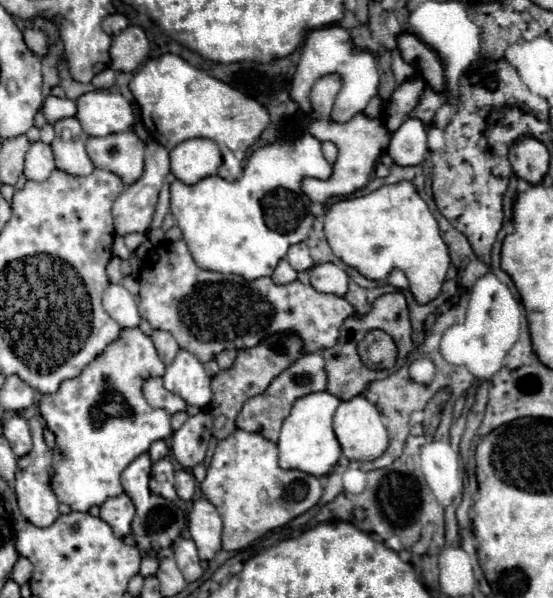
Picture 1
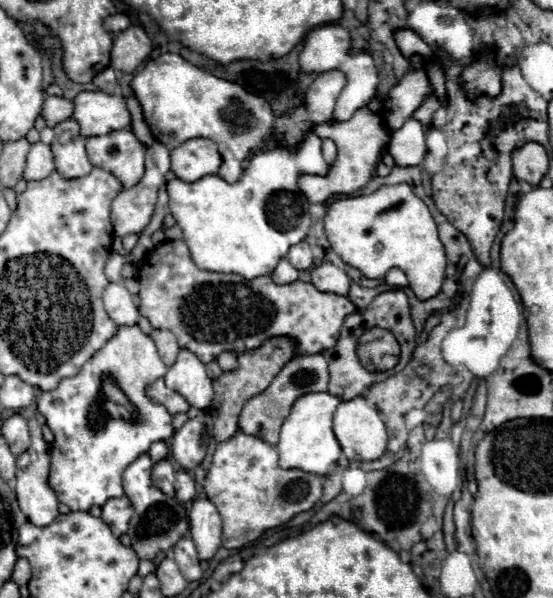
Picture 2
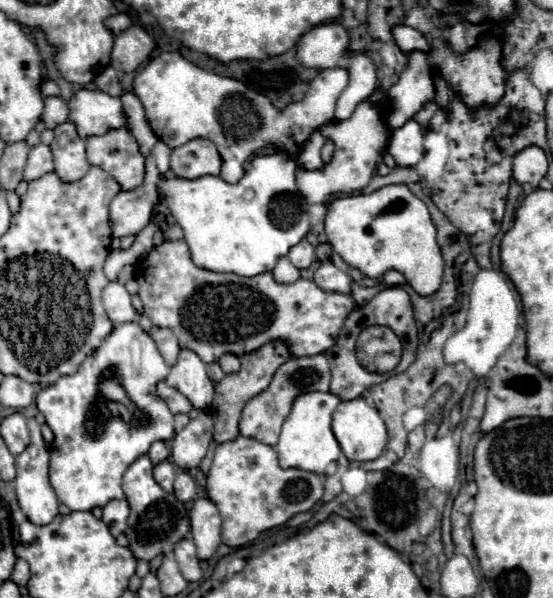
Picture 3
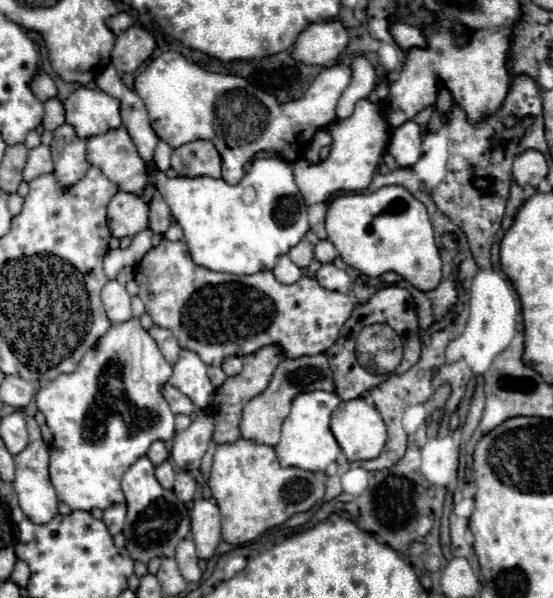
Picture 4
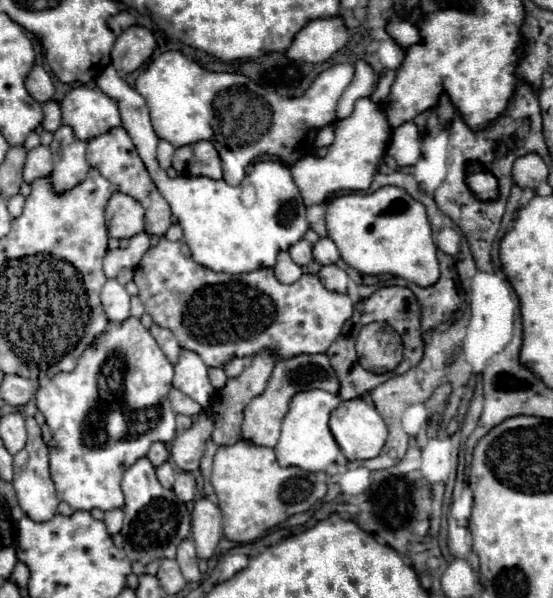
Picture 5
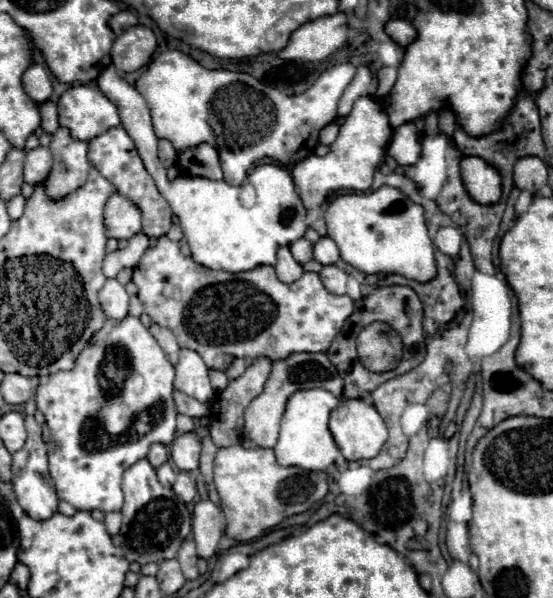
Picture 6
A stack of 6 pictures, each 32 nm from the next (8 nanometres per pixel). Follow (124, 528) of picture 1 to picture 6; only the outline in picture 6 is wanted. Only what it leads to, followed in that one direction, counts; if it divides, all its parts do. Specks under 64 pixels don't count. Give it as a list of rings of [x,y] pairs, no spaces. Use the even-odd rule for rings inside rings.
[[[108,512],[104,518],[104,524],[108,528],[108,534],[114,536],[120,532],[120,524],[122,524],[122,514],[120,512]]]

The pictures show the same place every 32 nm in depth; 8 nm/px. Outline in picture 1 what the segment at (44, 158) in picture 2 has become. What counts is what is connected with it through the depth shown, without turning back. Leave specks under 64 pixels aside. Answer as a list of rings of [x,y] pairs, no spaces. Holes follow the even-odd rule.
[[[34,142],[30,144],[30,150],[26,154],[26,166],[24,166],[24,176],[28,180],[36,180],[42,182],[46,180],[52,170],[56,168],[54,164],[54,154],[52,148],[44,142]]]

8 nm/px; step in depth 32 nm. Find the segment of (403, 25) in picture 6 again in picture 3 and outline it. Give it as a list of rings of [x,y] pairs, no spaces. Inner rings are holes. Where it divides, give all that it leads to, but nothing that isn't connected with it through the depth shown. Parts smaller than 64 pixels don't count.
[[[396,26],[392,30],[394,34],[394,40],[398,44],[398,48],[404,52],[404,54],[410,54],[414,50],[420,50],[420,52],[430,52],[430,44],[424,40],[424,36],[420,36],[420,32],[416,32],[414,28],[408,28],[408,26]]]

